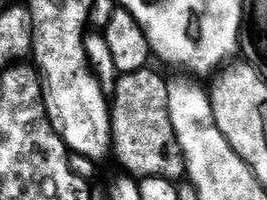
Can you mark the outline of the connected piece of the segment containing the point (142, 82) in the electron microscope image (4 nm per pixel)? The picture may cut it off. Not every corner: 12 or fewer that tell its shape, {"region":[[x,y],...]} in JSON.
{"region":[[118,75],[112,151],[135,178],[180,181],[165,81]]}

